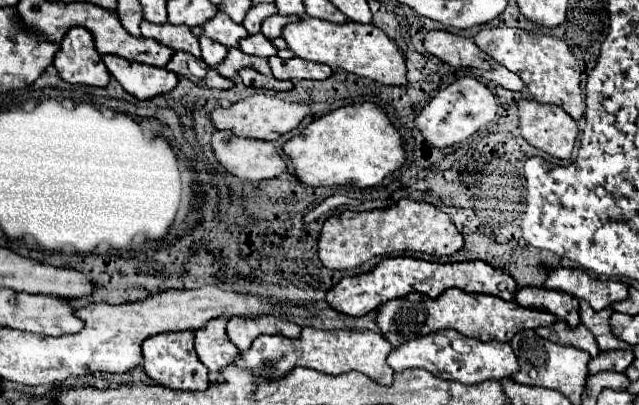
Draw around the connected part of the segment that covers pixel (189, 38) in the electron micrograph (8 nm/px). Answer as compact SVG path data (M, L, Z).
M141 21L141 35L171 47L173 51L187 51L195 57L201 57L199 39L191 33L187 25L171 25L171 23L155 25L149 21Z

